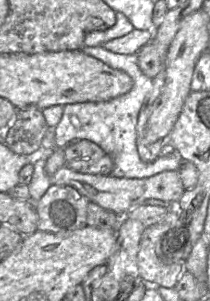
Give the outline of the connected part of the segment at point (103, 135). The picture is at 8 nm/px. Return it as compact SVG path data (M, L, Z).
M102 46L81 49L85 54L92 56L106 65L127 73L133 80L131 90L114 99L103 102L80 102L66 104L60 122L54 127L55 147L64 148L72 139L90 140L100 146L113 160L111 176L119 178L147 178L163 171L178 170L182 159L178 154L158 156L153 162L143 162L137 150L137 121L141 107L150 94L152 79L144 75L138 66L137 54L117 54Z

